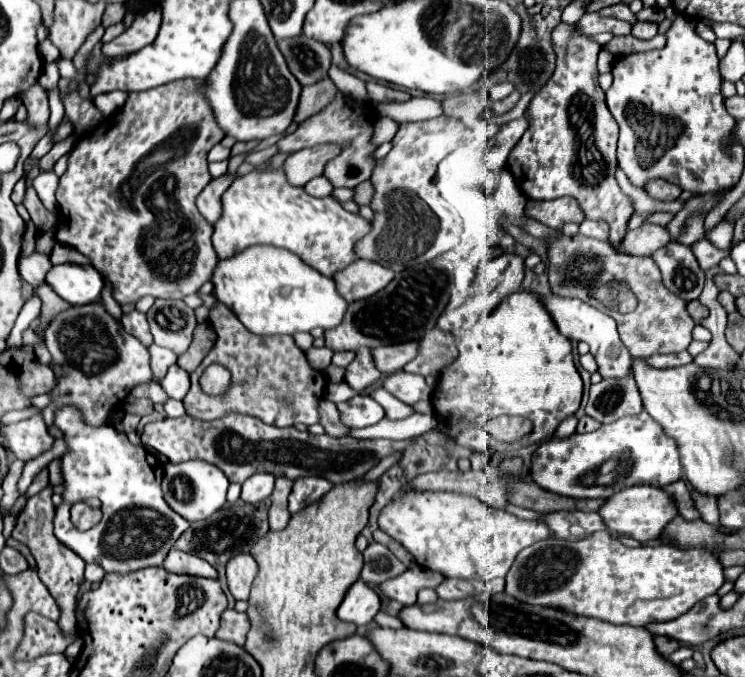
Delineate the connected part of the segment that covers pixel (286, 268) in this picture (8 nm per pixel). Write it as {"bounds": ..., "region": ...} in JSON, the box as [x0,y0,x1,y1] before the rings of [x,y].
{"bounds":[212,245,348,335],"region":[[[252,245],[230,259],[220,259],[212,283],[216,299],[256,335],[292,335],[314,327],[332,329],[340,325],[348,307],[330,277],[308,267],[298,255],[272,245]]]}

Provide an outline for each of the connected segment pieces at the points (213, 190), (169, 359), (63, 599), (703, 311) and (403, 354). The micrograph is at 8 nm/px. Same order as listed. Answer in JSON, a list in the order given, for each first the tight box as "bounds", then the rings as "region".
[{"bounds":[196,173,236,223],"region":[[[234,173],[220,175],[220,177],[212,179],[212,181],[204,187],[204,191],[196,197],[196,205],[198,205],[200,213],[202,213],[210,223],[218,221],[218,217],[222,215],[222,201],[220,201],[220,197],[222,197],[222,193],[230,187],[230,183],[232,183],[234,179],[236,179]]]},{"bounds":[150,345,176,381],"region":[[[152,345],[150,347],[150,367],[152,367],[152,373],[154,373],[154,381],[162,381],[168,367],[176,363],[176,355],[164,347],[158,347],[158,345]]]},{"bounds":[11,485,86,635],"region":[[[50,485],[40,491],[38,495],[32,495],[17,516],[16,525],[11,536],[20,543],[24,543],[32,551],[32,555],[36,559],[38,577],[48,587],[48,591],[52,593],[52,597],[56,599],[56,603],[60,607],[58,627],[64,629],[62,631],[64,635],[72,635],[72,633],[76,633],[76,631],[72,631],[72,629],[76,629],[76,615],[74,615],[76,593],[80,589],[80,583],[84,581],[84,565],[86,563],[72,549],[69,549],[54,537],[54,533],[52,533],[54,505],[52,505],[52,499],[50,499],[52,495],[53,492]]]},{"bounds":[686,301,708,323],"region":[[[692,301],[692,303],[688,303],[686,307],[688,307],[688,311],[690,311],[690,315],[692,315],[692,319],[694,319],[696,323],[700,323],[700,321],[708,315],[708,307],[704,307],[700,301]]]},{"bounds":[374,341,420,373],"region":[[[408,341],[408,343],[378,347],[374,349],[374,363],[382,373],[396,373],[418,355],[418,345],[420,345],[418,341]]]}]

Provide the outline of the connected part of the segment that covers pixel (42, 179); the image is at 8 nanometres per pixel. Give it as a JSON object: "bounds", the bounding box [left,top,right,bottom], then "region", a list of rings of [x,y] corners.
{"bounds":[34,171,58,211],"region":[[[42,171],[36,179],[34,179],[34,189],[40,197],[40,201],[44,203],[46,209],[56,211],[58,203],[56,203],[56,187],[58,187],[58,175],[54,171]]]}

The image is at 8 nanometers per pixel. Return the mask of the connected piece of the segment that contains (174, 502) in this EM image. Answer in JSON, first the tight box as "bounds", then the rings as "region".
{"bounds":[162,459,228,521],"region":[[[194,459],[194,461],[182,461],[182,463],[166,463],[164,465],[164,477],[162,477],[162,495],[164,501],[184,519],[202,521],[216,513],[226,503],[226,491],[228,491],[228,479],[226,475],[212,463]]]}

